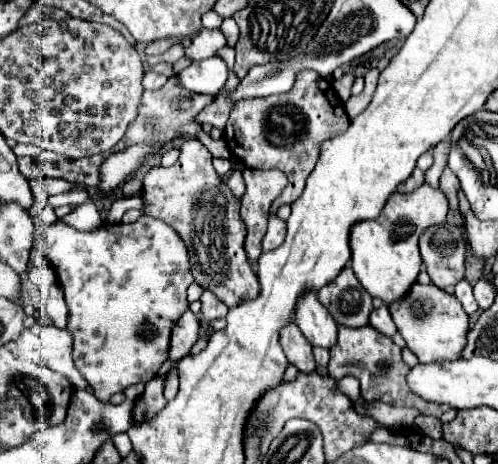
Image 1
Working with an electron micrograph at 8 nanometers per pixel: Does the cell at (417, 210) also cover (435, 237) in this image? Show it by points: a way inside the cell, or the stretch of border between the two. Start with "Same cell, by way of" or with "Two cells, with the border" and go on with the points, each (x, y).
Two cells, with the border (423, 268), (419, 248), (419, 240), (421, 239), (421, 236), (425, 233), (425, 230), (428, 230), (430, 227), (437, 227), (441, 224), (448, 223)

